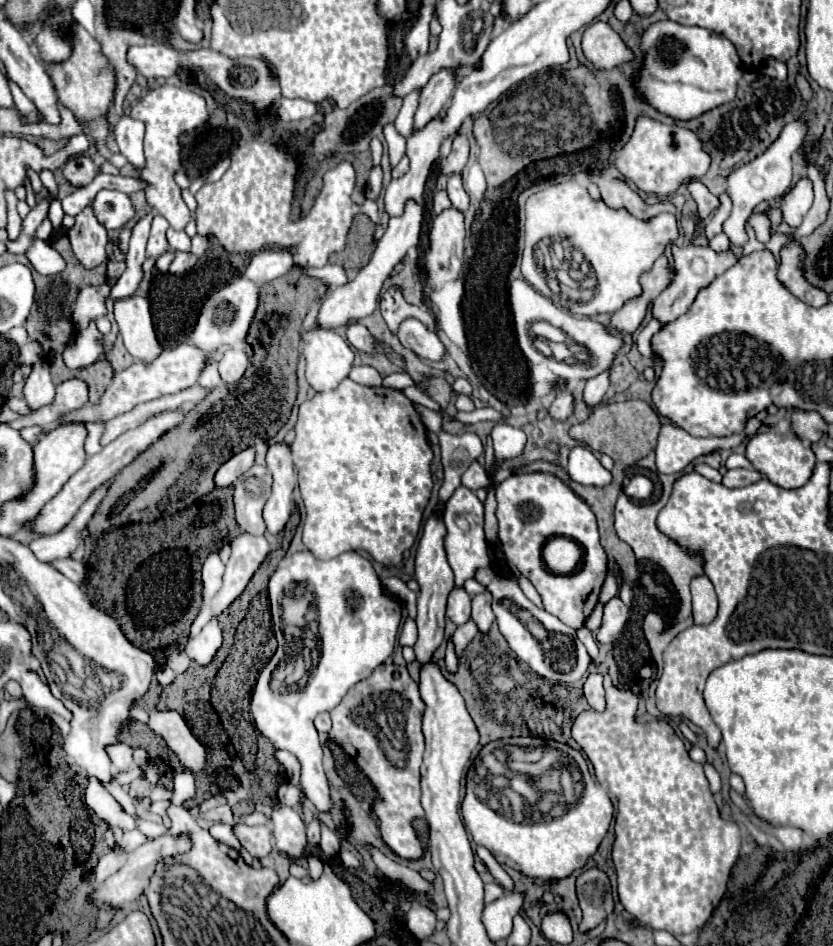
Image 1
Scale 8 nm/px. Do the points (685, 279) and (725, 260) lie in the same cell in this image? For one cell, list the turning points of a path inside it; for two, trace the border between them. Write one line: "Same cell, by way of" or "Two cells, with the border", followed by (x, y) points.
Same cell, by way of (694, 279), (710, 272)

